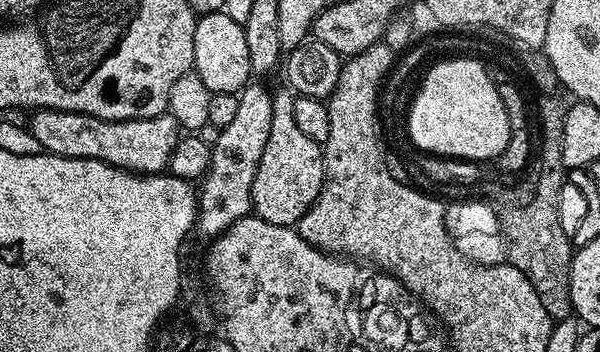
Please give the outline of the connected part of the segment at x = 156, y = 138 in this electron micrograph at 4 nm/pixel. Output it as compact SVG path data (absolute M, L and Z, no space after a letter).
M58 109L33 110L31 115L32 120L27 120L26 126L41 145L42 152L63 159L97 159L138 175L161 174L174 153L174 145L182 138L182 129L167 113L126 121L106 121Z

